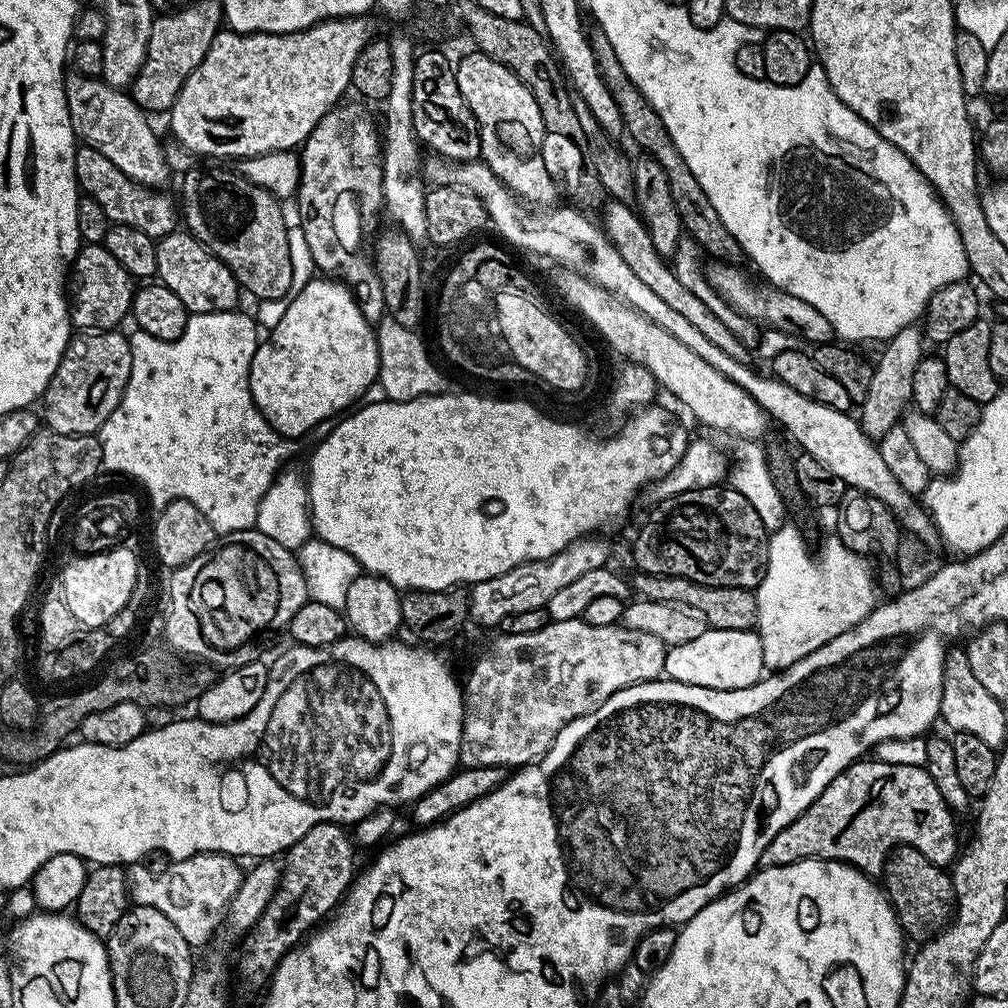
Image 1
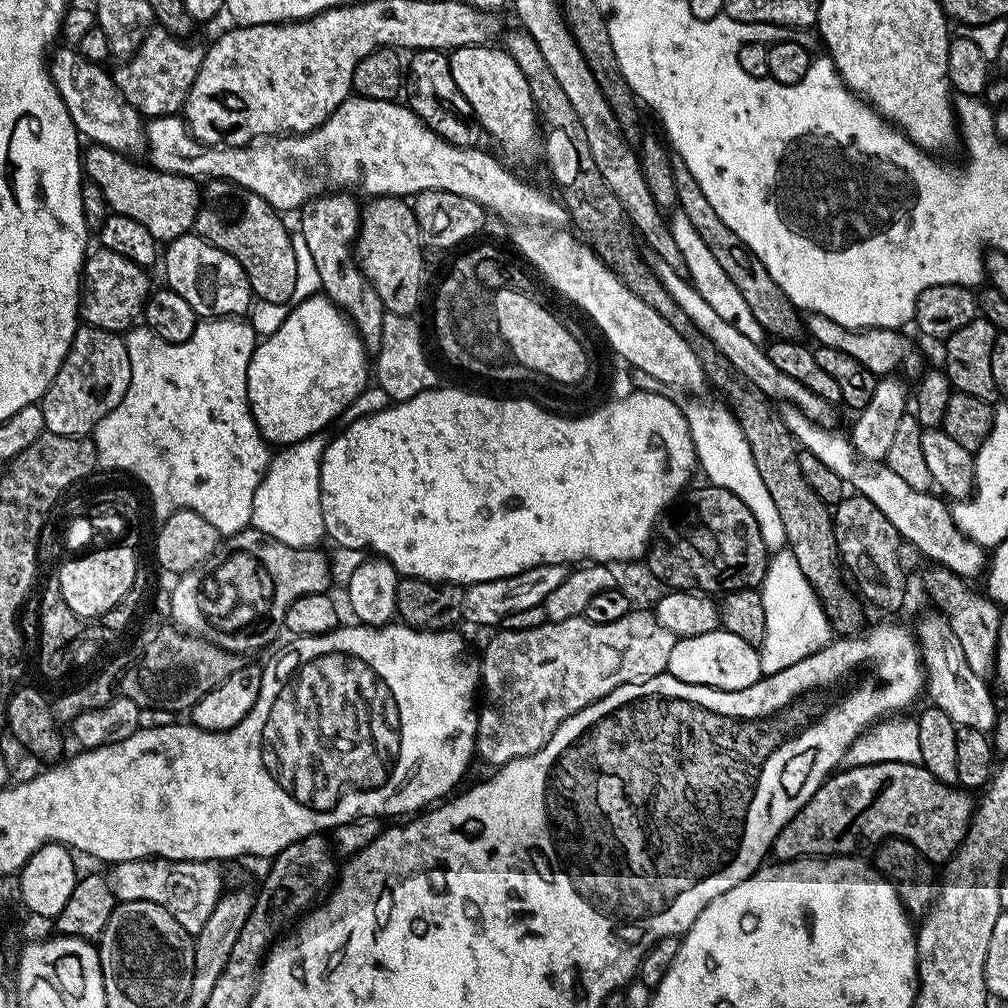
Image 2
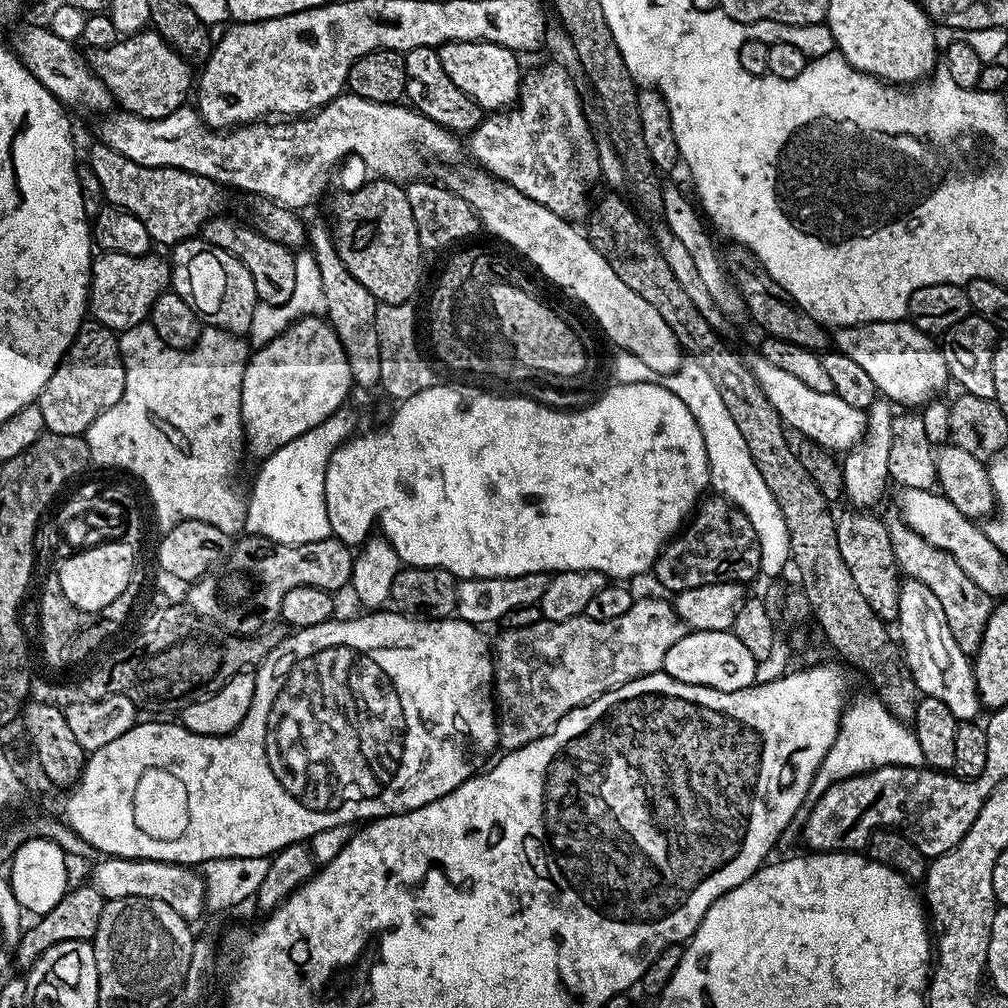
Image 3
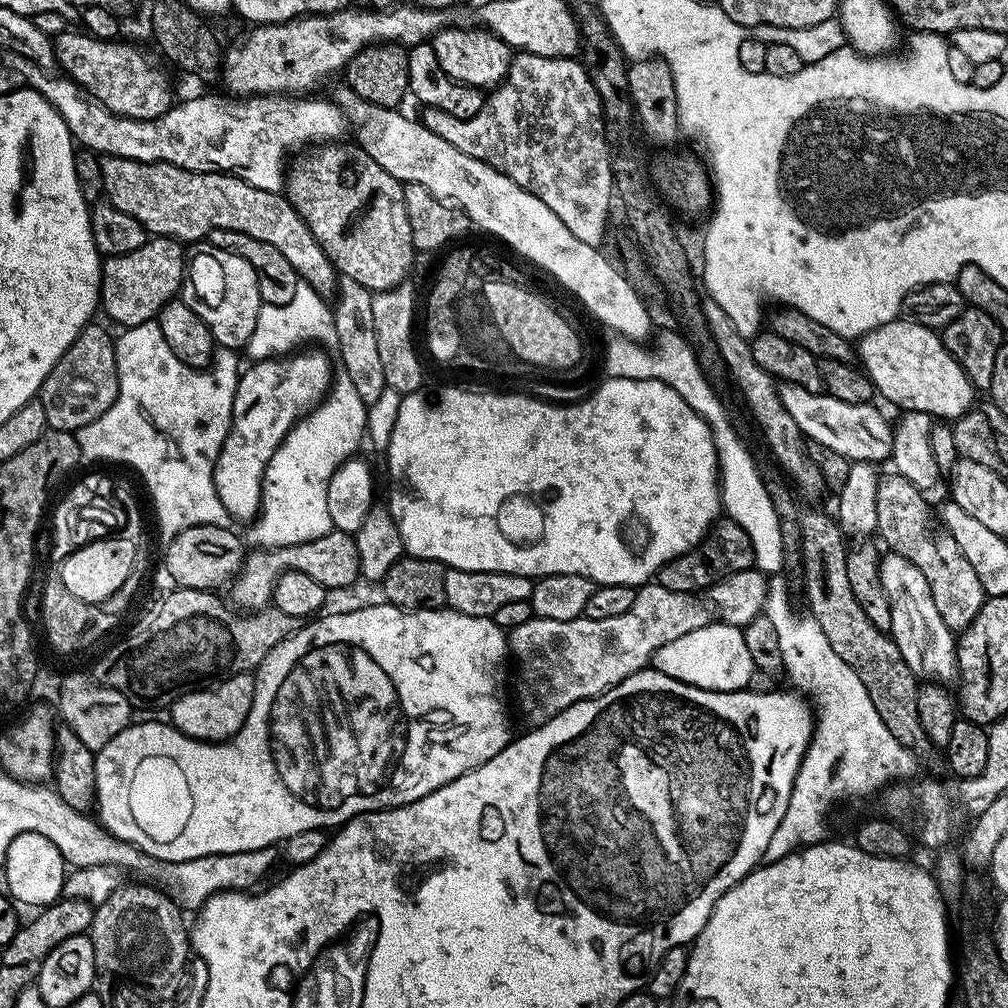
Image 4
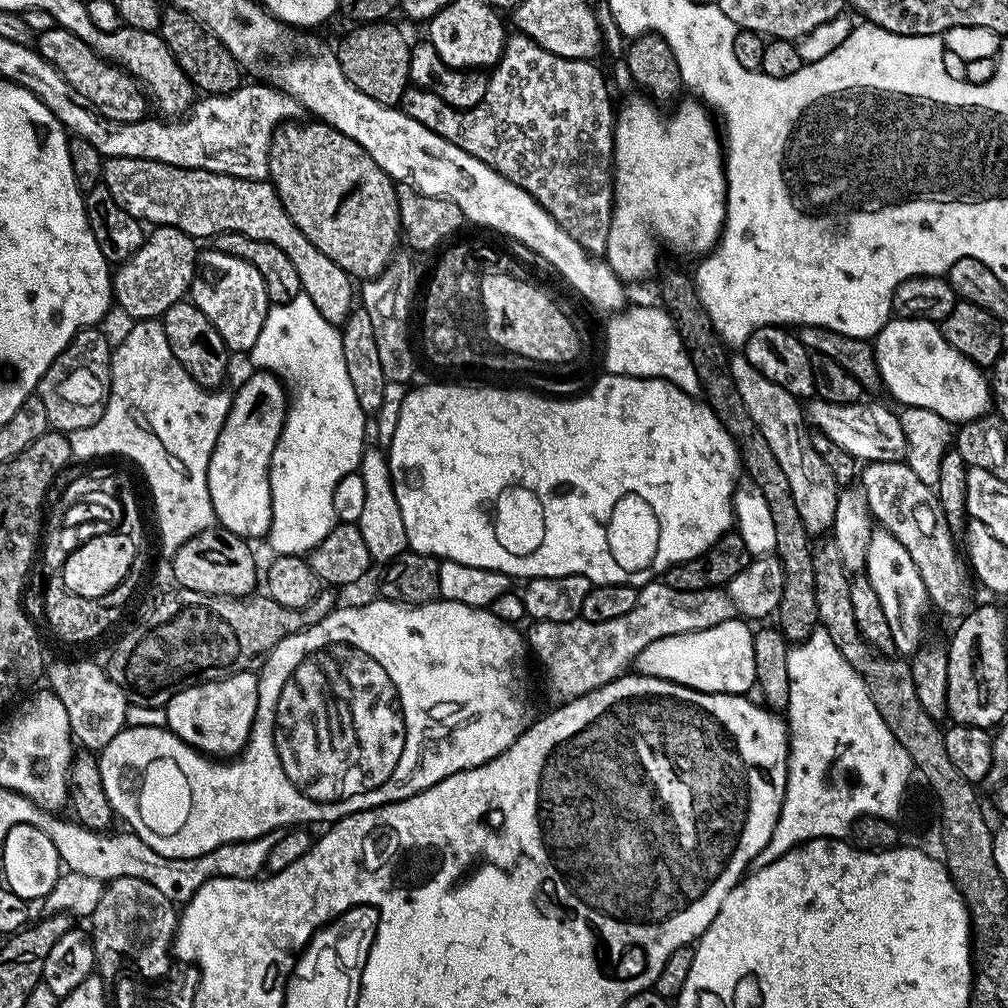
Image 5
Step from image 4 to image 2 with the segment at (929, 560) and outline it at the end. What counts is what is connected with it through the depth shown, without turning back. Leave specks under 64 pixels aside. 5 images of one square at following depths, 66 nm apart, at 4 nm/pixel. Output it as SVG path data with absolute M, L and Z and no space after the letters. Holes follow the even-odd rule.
M939 566L929 567L924 576L924 584L937 604L939 611L946 617L950 630L954 630L958 642L962 646L962 654L966 654L966 663L974 674L985 678L993 675L996 666L996 647L998 646L998 630L1000 629L1001 605L989 600L987 595L968 592L966 580L950 569Z

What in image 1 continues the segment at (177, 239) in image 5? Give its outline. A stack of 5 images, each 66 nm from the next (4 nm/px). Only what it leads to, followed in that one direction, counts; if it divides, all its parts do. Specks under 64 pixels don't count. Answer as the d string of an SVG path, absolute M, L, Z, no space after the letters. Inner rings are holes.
M84 244L76 253L74 261L74 272L76 268L76 297L73 295L70 300L70 315L72 326L76 330L112 330L125 319L129 319L132 311L132 294L134 291L134 277L106 250L103 244Z

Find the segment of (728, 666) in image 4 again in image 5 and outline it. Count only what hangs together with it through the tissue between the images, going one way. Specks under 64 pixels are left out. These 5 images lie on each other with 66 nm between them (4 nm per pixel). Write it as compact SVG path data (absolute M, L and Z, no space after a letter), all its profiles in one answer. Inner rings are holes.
M733 618L710 630L658 638L658 642L650 642L650 646L638 654L635 671L641 676L673 680L699 692L728 692L739 696L756 683L753 629L746 625L743 619Z

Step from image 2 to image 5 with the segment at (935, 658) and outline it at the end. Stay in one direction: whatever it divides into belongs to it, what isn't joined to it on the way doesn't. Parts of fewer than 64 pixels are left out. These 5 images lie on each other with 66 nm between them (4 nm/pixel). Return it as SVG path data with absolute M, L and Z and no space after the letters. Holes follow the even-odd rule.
M883 530L873 531L866 550L864 572L874 586L874 594L878 594L878 602L882 602L882 611L886 613L886 623L890 626L890 638L894 638L896 652L908 658L921 651L924 615L930 612L930 601L926 582L922 582L922 574L918 574L918 566L914 566L914 558L910 558L906 546L902 546L894 534Z

